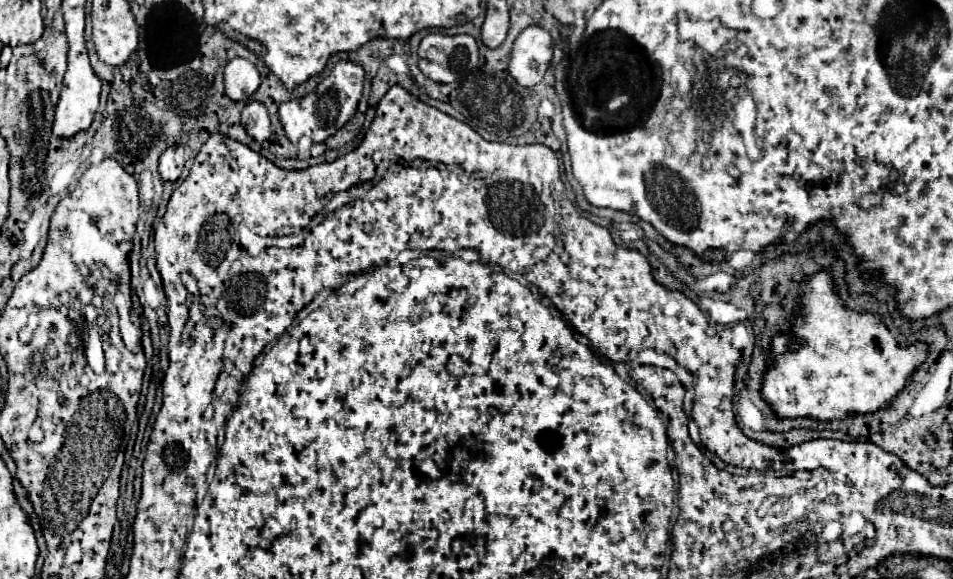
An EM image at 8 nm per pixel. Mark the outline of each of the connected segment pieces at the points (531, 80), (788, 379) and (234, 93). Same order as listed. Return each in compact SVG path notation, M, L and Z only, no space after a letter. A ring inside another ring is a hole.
M532 25L516 37L510 53L508 71L522 87L534 87L542 81L550 61L552 37L546 29Z
M818 273L800 283L802 301L800 313L794 321L794 335L804 341L800 351L786 349L790 335L776 335L772 341L772 371L764 373L762 399L770 403L778 417L818 417L818 419L842 419L848 413L872 413L888 405L892 397L904 389L908 377L926 359L928 345L916 343L912 347L898 347L888 327L870 313L848 311L832 287L828 273Z
M232 59L224 67L224 87L232 101L248 101L248 97L258 89L260 73L248 59Z

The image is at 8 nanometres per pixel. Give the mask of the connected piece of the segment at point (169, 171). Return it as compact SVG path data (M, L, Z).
M174 145L174 147L168 147L162 155L160 155L160 165L158 165L158 171L160 171L160 177L164 181L176 181L180 177L184 169L184 147L182 145Z

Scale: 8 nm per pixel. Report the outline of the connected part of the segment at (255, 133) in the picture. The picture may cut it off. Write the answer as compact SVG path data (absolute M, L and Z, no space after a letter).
M252 101L244 107L242 125L254 141L258 141L258 143L268 141L268 137L270 137L270 117L268 117L268 111L262 103Z

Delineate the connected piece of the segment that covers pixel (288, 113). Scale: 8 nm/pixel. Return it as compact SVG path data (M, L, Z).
M338 61L332 73L328 75L328 79L324 79L316 91L312 91L300 101L294 99L294 101L280 105L278 117L288 139L292 143L298 143L300 137L306 135L314 143L322 143L328 137L332 137L356 113L358 101L362 97L362 85L364 85L364 69L352 61Z

